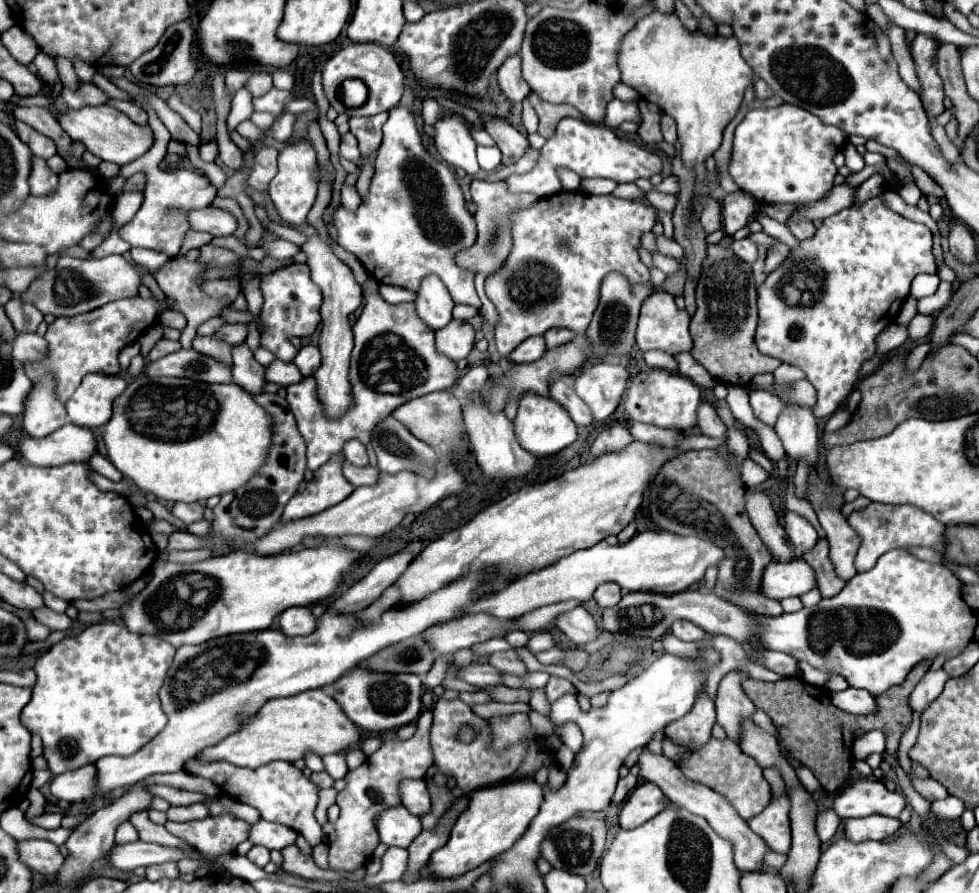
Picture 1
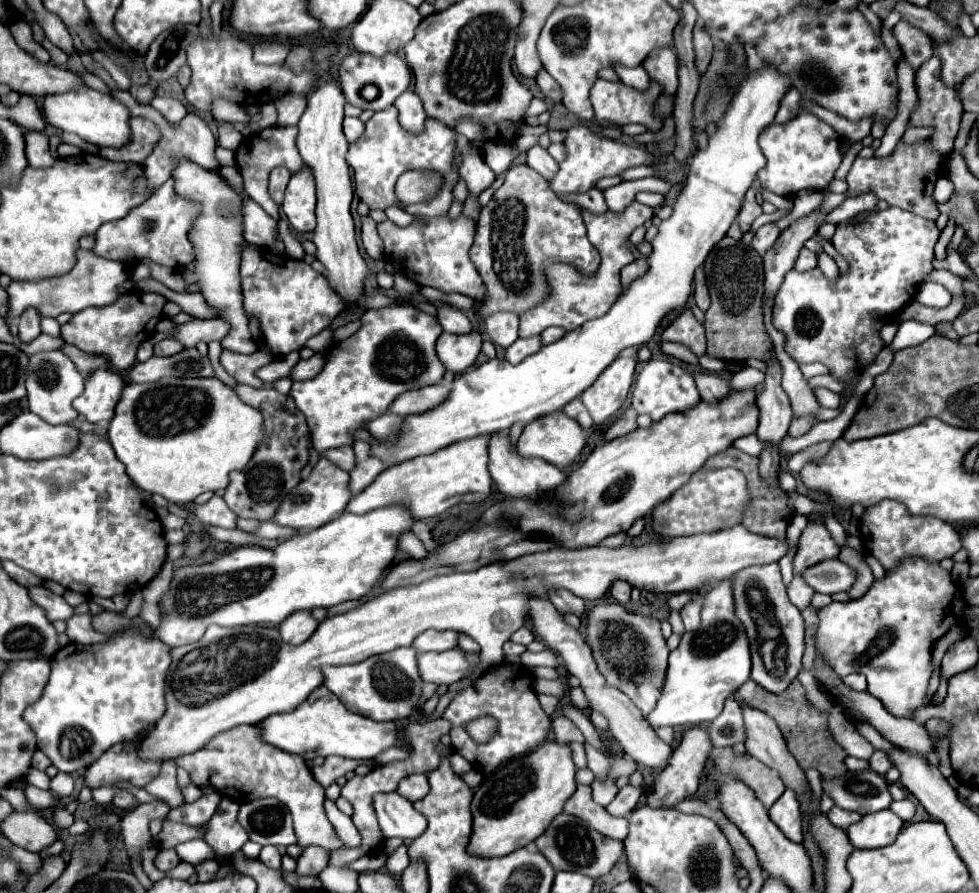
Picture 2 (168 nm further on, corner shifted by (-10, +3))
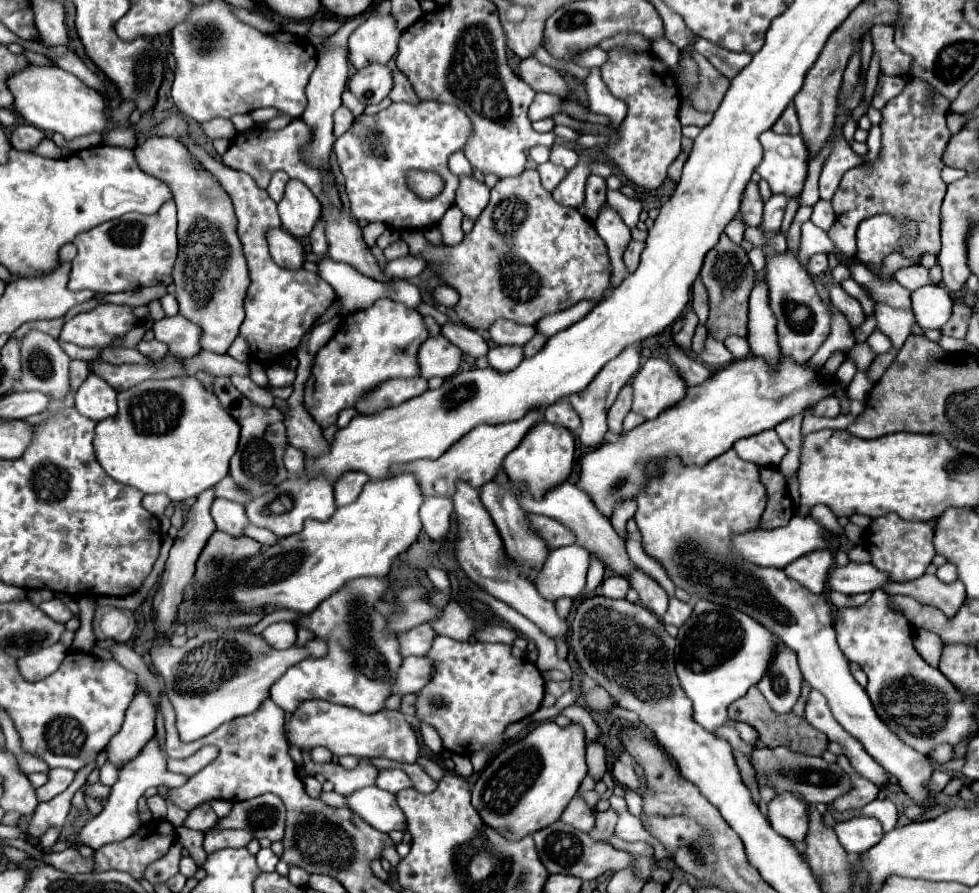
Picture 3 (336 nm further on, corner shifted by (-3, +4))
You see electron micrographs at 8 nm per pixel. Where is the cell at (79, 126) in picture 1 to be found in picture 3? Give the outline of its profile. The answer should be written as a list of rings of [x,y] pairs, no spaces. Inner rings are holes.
[[[28,64],[10,76],[6,86],[14,96],[14,112],[44,132],[60,132],[70,140],[90,132],[102,132],[106,128],[102,96],[94,88],[80,82],[74,74],[64,72],[58,66]]]

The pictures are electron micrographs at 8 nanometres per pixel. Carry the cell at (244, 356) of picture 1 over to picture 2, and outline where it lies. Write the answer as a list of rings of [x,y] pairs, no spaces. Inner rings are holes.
[[[181,159],[173,169],[171,177],[175,179],[175,191],[187,199],[201,203],[201,215],[193,223],[191,243],[195,247],[197,267],[195,273],[199,277],[197,285],[201,295],[207,299],[211,307],[217,307],[221,319],[231,323],[229,335],[221,341],[225,349],[251,355],[257,351],[257,343],[247,327],[247,313],[243,309],[241,281],[239,281],[239,261],[241,261],[241,243],[243,243],[243,227],[241,227],[241,197],[213,171],[203,169],[201,165]]]

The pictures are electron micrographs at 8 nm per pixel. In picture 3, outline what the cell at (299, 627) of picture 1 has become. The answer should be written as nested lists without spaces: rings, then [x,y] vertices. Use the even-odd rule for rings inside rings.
[[[276,622],[276,624],[270,624],[262,632],[262,636],[272,648],[286,650],[296,644],[296,626],[292,622]]]

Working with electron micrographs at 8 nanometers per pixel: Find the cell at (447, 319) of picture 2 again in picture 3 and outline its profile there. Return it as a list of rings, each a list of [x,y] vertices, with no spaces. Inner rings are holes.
[[[448,322],[446,326],[442,326],[442,334],[444,338],[448,338],[452,344],[456,344],[464,354],[470,354],[472,358],[482,358],[488,354],[488,344],[486,340],[472,328],[464,326],[464,324],[454,324]]]

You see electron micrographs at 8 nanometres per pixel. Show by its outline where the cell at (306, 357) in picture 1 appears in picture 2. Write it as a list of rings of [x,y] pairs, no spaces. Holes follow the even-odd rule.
[[[315,353],[311,359],[301,359],[297,365],[295,365],[295,369],[293,369],[293,373],[291,373],[291,379],[293,381],[305,381],[305,379],[313,379],[321,369],[323,369],[323,365],[325,365],[325,355],[323,353]]]

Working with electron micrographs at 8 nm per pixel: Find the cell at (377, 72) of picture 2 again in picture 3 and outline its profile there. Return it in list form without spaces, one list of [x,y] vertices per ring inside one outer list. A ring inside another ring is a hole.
[[[370,64],[358,70],[352,78],[348,88],[356,94],[356,98],[364,104],[380,104],[388,92],[392,90],[392,74],[388,66]]]

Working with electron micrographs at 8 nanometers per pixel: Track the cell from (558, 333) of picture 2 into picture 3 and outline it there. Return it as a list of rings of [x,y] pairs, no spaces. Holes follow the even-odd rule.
[[[536,334],[526,346],[524,346],[524,356],[534,356],[536,352],[542,350],[542,346],[546,344],[546,338],[542,334]]]

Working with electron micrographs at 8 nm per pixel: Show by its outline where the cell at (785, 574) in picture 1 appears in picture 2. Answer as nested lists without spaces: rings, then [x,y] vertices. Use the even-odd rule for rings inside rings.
[[[837,559],[819,561],[817,565],[813,565],[813,569],[805,571],[805,583],[817,593],[833,595],[837,591],[847,591],[853,585],[853,581],[855,573],[851,571],[851,567]]]

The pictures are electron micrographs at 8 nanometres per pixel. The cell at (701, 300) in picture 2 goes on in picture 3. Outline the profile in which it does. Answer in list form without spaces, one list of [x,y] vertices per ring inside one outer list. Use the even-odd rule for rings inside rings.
[[[700,278],[692,286],[692,308],[698,314],[700,324],[706,324],[706,320],[708,320],[708,292]]]

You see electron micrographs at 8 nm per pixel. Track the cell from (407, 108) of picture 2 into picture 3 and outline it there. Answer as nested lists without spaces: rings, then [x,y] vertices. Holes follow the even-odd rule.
[[[394,70],[394,72],[392,72],[392,80],[394,80],[394,86],[392,86],[392,90],[390,90],[390,98],[392,98],[394,102],[410,102],[410,104],[418,104],[418,102],[420,102],[418,96],[414,94],[414,90],[412,90],[408,78],[406,78],[402,72]]]

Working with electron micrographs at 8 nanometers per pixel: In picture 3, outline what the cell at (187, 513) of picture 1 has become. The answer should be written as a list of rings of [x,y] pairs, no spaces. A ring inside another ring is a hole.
[[[222,498],[214,500],[212,518],[216,522],[216,528],[222,532],[228,532],[230,536],[244,536],[244,528],[250,524],[242,504],[234,504]]]

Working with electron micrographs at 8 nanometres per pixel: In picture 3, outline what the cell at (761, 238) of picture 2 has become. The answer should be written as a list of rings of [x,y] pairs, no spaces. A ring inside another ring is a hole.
[[[772,194],[772,198],[764,204],[764,224],[762,230],[766,234],[780,230],[782,218],[784,218],[784,210],[786,210],[786,202],[788,198],[784,194]]]

